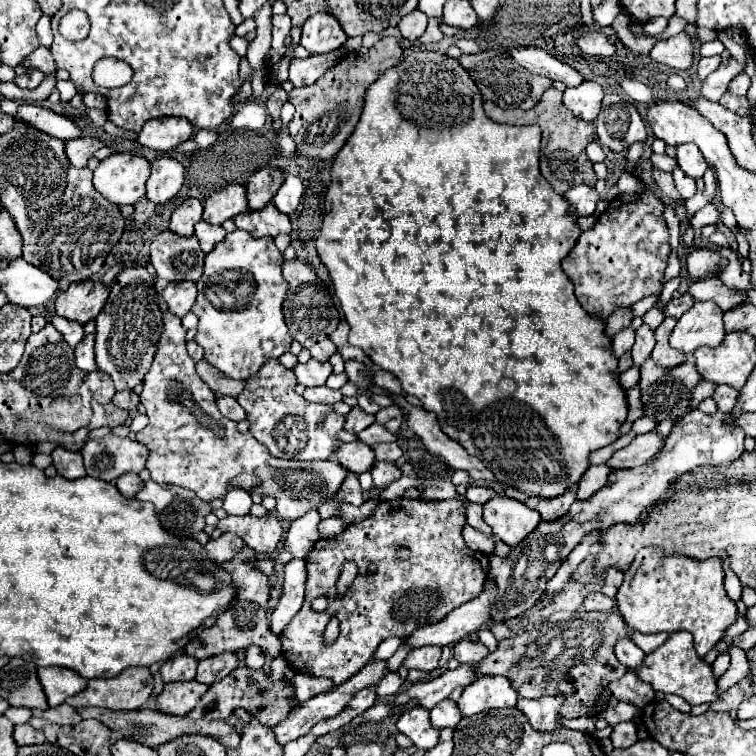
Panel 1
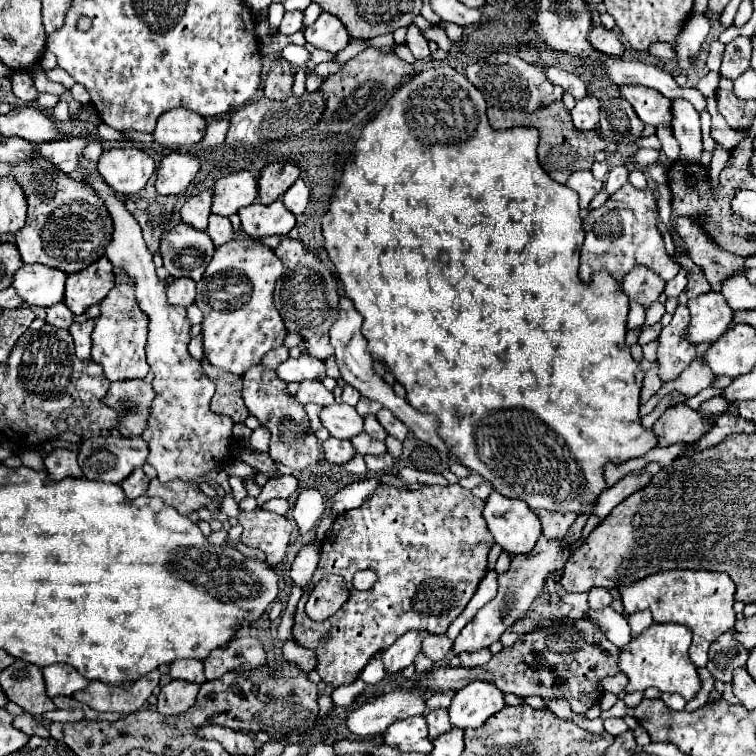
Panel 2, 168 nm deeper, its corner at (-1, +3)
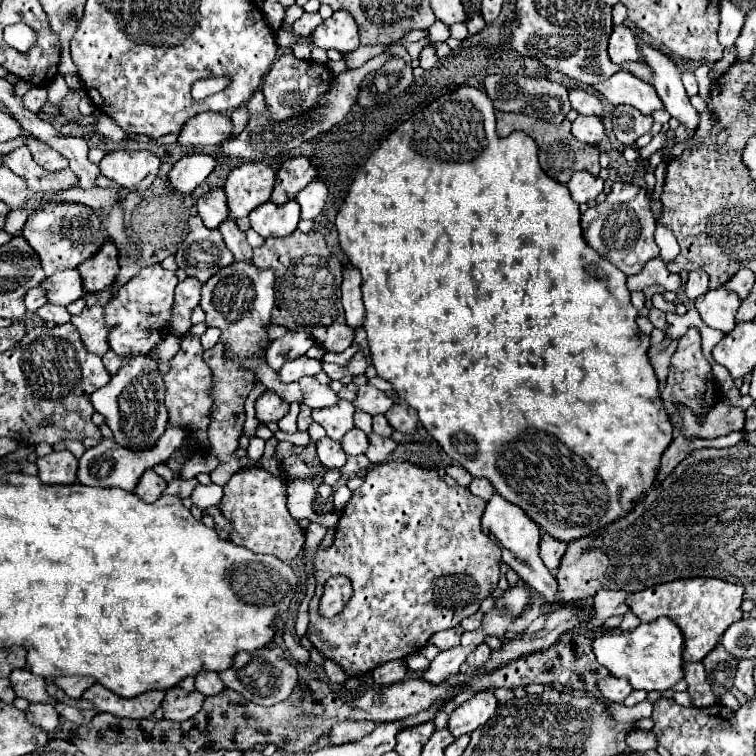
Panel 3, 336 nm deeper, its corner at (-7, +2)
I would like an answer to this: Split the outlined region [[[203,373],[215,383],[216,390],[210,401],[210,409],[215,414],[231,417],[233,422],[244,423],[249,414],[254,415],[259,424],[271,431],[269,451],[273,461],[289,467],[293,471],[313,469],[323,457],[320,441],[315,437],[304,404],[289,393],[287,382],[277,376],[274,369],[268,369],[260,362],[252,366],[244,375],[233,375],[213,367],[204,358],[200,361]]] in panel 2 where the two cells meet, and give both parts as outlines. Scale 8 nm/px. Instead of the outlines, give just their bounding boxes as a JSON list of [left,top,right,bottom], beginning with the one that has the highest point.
[[200,358,250,424],[242,362,323,471]]

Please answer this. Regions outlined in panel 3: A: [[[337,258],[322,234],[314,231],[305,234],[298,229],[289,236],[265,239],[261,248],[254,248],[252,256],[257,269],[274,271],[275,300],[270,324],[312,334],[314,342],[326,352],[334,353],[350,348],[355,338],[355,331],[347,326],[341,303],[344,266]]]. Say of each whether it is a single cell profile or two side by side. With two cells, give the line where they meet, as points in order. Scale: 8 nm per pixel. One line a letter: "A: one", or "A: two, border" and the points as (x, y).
A: one

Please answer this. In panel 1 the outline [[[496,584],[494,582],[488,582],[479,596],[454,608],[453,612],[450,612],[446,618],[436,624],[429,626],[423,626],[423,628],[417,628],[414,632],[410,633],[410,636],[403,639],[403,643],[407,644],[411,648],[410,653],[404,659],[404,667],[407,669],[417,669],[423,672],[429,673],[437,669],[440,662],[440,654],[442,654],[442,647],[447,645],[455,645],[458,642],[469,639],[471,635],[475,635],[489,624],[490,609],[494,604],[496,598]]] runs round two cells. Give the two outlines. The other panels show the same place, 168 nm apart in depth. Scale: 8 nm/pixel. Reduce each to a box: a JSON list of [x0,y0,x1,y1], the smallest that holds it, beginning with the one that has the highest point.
[[403,582,496,649],[403,645,442,673]]

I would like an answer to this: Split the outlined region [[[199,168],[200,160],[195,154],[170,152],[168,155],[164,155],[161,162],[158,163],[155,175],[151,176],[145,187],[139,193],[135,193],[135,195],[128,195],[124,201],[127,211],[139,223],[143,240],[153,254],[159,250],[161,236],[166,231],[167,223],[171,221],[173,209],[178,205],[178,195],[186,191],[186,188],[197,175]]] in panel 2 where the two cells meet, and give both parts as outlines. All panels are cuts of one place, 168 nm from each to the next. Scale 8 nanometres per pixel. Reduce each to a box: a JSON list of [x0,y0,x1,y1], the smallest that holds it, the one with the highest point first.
[[155,152,200,196],[124,176,179,254]]

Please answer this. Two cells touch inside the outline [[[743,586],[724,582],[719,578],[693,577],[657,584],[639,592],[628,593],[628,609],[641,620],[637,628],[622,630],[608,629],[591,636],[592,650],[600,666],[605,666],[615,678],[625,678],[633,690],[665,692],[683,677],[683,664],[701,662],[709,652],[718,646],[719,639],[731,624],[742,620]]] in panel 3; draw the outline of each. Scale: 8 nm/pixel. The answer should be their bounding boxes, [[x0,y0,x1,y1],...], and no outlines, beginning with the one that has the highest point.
[[628,577,743,663],[591,616,684,692]]

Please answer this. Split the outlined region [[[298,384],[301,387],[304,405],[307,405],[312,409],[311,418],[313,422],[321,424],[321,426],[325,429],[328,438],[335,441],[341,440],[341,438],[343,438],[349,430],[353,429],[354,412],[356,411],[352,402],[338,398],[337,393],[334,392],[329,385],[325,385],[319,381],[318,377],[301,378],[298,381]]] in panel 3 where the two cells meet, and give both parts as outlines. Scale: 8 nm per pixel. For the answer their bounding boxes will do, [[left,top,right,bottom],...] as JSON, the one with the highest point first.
[[298,377,340,410],[311,400,355,440]]

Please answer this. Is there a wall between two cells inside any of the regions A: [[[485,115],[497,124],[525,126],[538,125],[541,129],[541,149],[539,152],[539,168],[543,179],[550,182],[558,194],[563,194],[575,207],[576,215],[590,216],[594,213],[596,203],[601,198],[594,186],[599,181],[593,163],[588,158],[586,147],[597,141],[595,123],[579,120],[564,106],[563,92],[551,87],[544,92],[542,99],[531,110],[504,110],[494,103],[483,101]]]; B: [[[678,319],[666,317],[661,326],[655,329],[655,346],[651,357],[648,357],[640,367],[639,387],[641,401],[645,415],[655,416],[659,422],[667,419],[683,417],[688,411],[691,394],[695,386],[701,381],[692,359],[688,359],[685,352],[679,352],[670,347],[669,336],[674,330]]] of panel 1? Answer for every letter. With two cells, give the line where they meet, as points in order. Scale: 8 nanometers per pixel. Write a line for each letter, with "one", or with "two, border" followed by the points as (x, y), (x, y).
A: two, border (593, 187), (583, 183), (575, 184), (563, 194)
B: two, border (651, 356), (651, 359), (658, 366), (666, 368), (675, 367), (688, 360)

